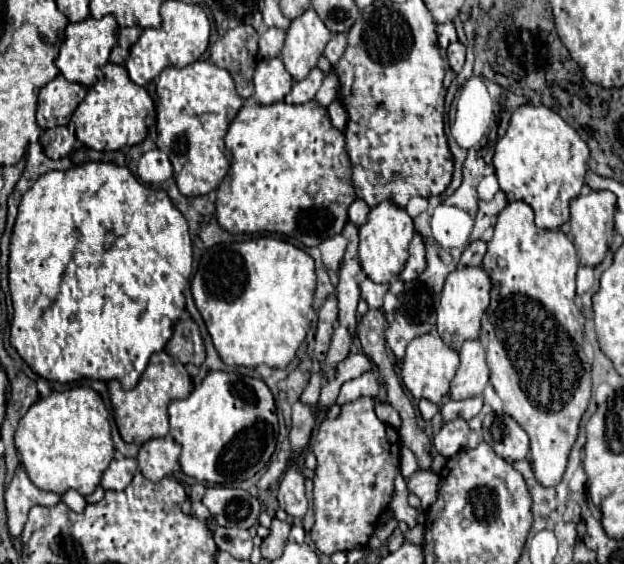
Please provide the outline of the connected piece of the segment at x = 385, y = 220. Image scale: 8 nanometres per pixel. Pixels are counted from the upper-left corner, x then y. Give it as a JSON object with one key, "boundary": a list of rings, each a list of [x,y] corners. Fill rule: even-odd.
{"boundary":[[[385,200],[385,204],[379,204],[377,208],[371,208],[369,220],[365,226],[359,228],[359,264],[367,278],[371,278],[377,284],[387,284],[395,280],[409,258],[409,242],[415,234],[413,220],[403,208],[393,208]]]}

